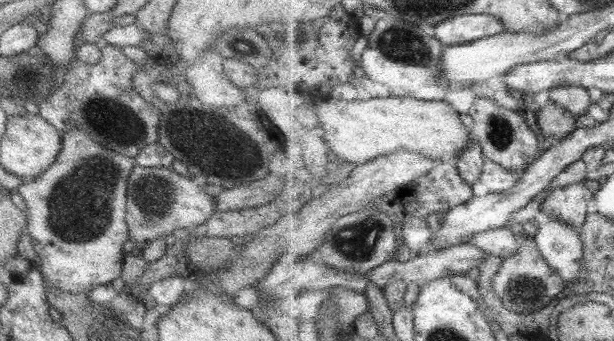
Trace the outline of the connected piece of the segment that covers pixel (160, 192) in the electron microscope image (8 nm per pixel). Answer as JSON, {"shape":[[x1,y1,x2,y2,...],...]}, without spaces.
{"shape":[[136,164,128,177,125,205,129,240,138,249,163,234,172,234,176,228,187,229,202,224,216,210,214,196,205,193,193,177,177,174,171,167]]}

